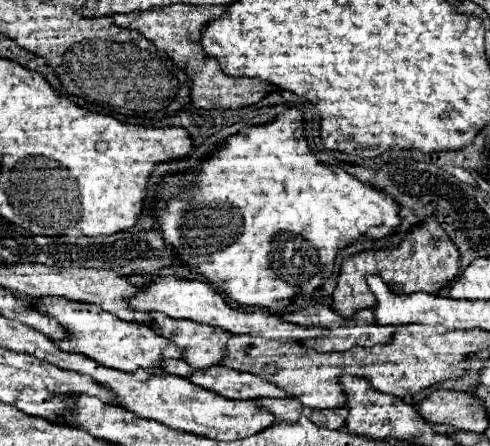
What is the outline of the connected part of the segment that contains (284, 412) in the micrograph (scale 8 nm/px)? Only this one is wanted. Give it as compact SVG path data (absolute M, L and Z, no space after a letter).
M260 398L256 400L260 406L268 408L278 420L288 420L288 422L298 422L300 416L308 416L312 418L312 414L316 412L316 408L308 408L302 402L298 402L296 398L282 398L282 400L274 400L274 398Z

